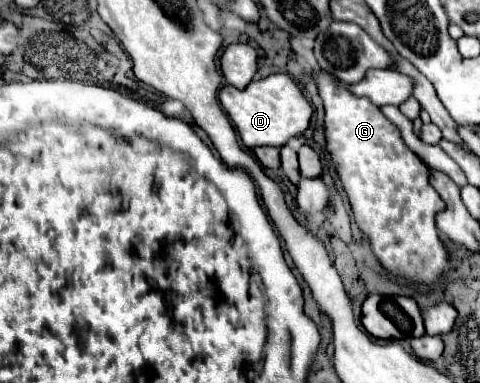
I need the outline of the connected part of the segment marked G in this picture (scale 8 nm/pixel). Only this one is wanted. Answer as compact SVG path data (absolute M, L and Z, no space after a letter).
M313 72L325 106L327 150L349 196L355 222L371 240L377 260L395 276L431 284L449 266L449 254L437 234L435 214L445 208L429 184L427 166L399 136L399 130L367 98L357 98L329 72Z

